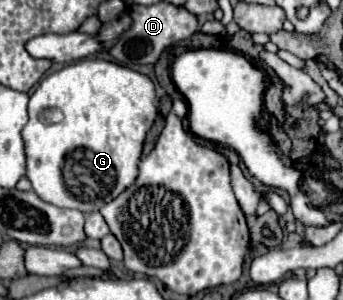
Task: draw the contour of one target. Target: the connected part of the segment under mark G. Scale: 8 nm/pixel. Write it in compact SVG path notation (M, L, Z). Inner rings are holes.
M86 58L72 62L62 70L46 76L30 96L30 120L22 130L28 158L26 178L32 182L34 192L44 202L50 202L60 208L76 208L84 214L100 210L106 202L114 200L136 180L142 144L146 132L154 124L156 114L156 92L148 76L102 58Z

